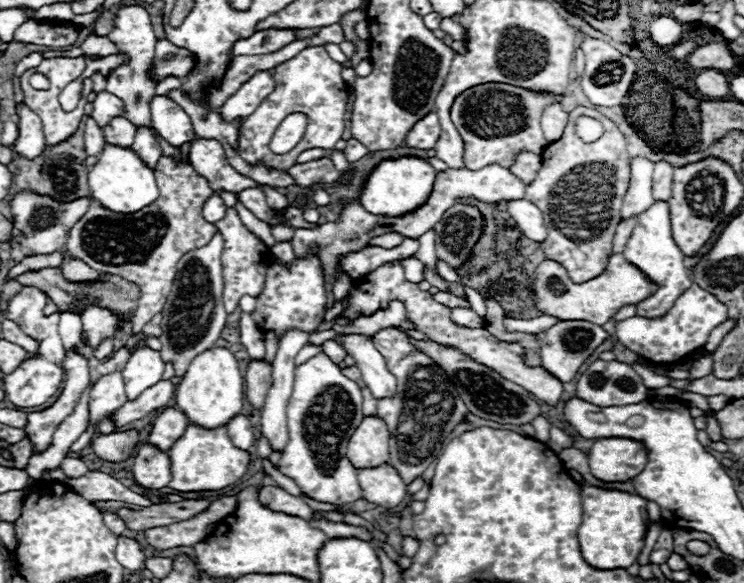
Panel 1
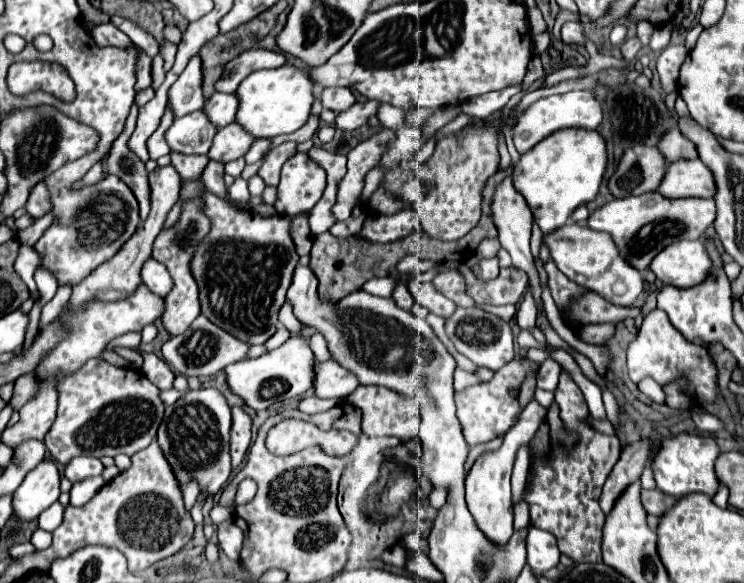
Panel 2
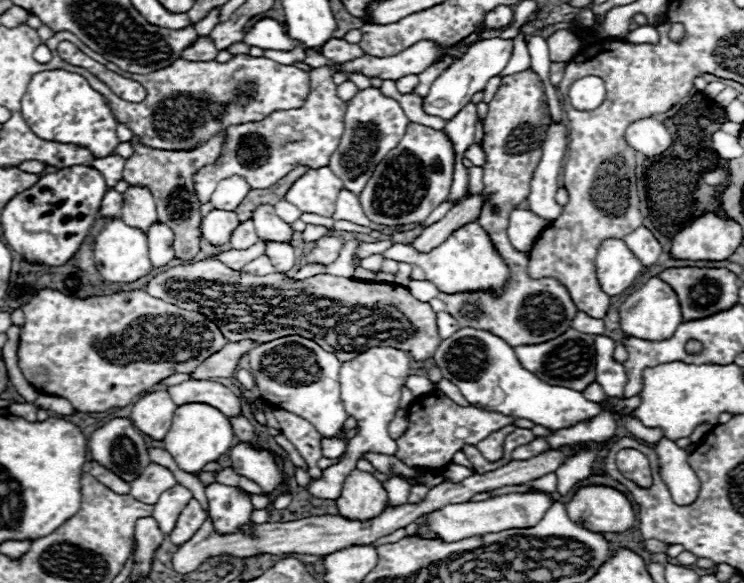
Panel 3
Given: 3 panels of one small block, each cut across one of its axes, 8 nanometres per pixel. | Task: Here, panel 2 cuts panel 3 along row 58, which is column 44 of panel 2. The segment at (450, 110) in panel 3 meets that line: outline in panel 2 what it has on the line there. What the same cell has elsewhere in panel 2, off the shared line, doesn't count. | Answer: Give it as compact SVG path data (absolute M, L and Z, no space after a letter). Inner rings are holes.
M42 460L30 470L14 492L14 514L20 522L28 522L40 516L60 496L60 470L54 460Z

